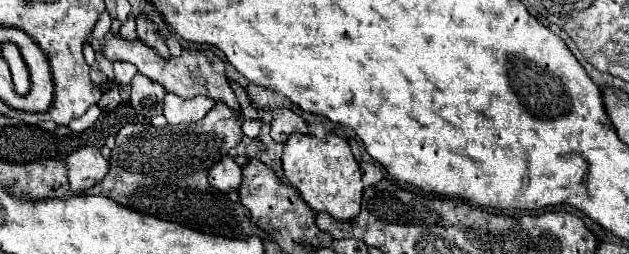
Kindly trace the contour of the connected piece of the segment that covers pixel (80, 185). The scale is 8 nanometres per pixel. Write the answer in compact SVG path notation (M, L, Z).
M80 148L66 158L68 182L72 192L86 190L104 178L108 170L108 160L100 154L98 148Z

